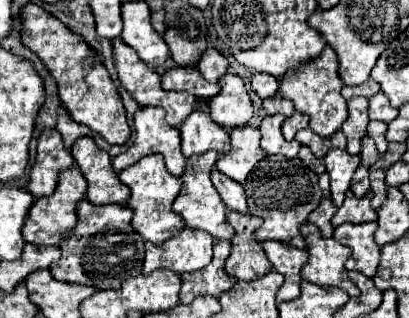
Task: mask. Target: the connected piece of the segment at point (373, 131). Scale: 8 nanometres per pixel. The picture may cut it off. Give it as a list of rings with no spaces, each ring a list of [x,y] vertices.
[[[371,120],[367,126],[367,134],[375,140],[379,154],[385,154],[387,150],[387,140],[385,140],[385,132],[387,132],[387,124],[379,122],[379,120]]]

